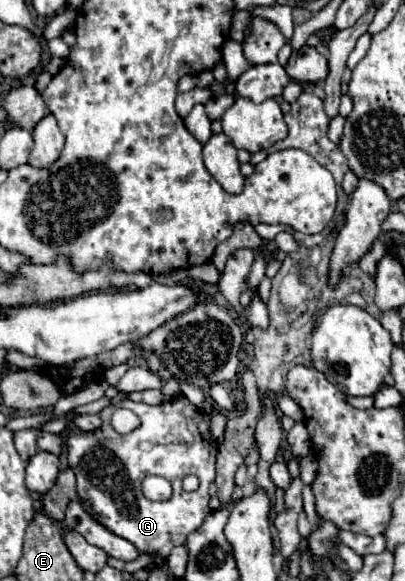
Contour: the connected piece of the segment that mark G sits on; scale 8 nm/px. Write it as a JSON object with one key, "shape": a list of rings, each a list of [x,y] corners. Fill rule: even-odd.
{"shape":[[[187,398],[165,400],[159,406],[123,400],[107,406],[99,416],[103,420],[101,430],[81,432],[73,428],[67,436],[69,466],[77,476],[77,494],[89,502],[89,508],[103,526],[129,540],[139,554],[155,554],[167,560],[171,550],[185,542],[211,512],[209,488],[215,480],[217,442],[209,432],[209,416],[193,408]],[[119,406],[133,410],[141,420],[141,426],[125,436],[117,434],[111,426],[111,416]],[[149,474],[163,476],[173,484],[173,498],[169,502],[153,502],[143,496],[141,482]],[[187,474],[199,476],[199,490],[185,492],[181,488]]]}

